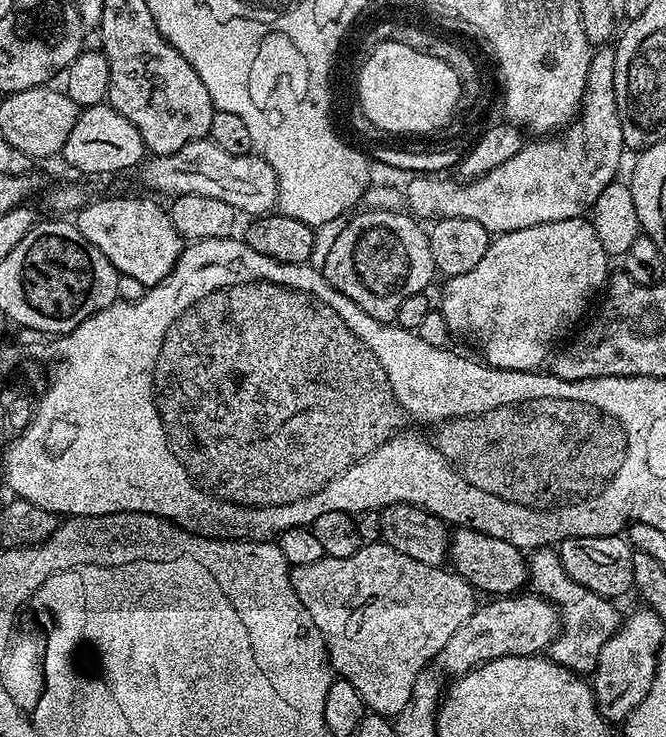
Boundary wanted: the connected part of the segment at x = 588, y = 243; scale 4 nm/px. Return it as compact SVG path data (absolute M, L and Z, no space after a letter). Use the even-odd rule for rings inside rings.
M575 216L526 230L501 232L489 243L474 270L443 281L444 293L440 296L438 310L446 318L453 337L469 340L481 352L483 363L511 372L531 372L553 355L552 343L587 310L596 295L601 295L610 279L608 264L610 258L598 238L598 230L594 230L588 218Z

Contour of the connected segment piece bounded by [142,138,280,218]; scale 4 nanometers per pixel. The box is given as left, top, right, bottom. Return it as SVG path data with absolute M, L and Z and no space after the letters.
M207 138L195 140L182 150L169 156L152 156L145 159L144 184L156 192L165 192L168 198L185 196L186 194L202 194L205 198L218 198L221 202L230 202L237 213L245 217L255 218L271 213L276 208L278 178L272 167L255 154L251 156L235 156L226 154L219 146Z

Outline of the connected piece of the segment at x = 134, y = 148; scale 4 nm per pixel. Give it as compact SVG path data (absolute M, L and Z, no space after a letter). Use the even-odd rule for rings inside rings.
M105 102L95 104L81 111L78 122L74 122L74 130L70 130L70 138L66 138L66 146L62 159L76 172L85 172L88 176L104 176L107 172L124 172L145 159L146 149L142 142L142 134L138 134L138 126L130 122L130 118L122 118L118 110Z

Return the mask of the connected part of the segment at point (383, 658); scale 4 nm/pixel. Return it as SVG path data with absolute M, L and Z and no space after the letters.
M383 542L365 543L350 558L322 557L318 562L291 569L294 594L306 606L306 614L314 618L314 626L324 639L328 660L339 679L350 682L362 698L365 709L377 716L395 718L410 702L414 678L427 668L446 646L446 642L478 606L478 593L461 576L444 566L414 562L406 554L398 554L394 546Z

